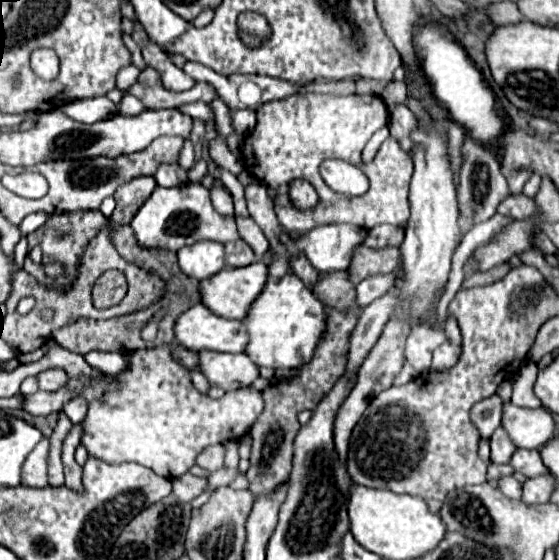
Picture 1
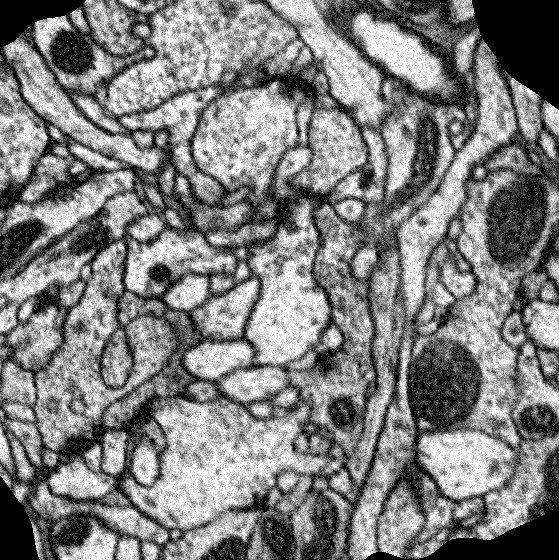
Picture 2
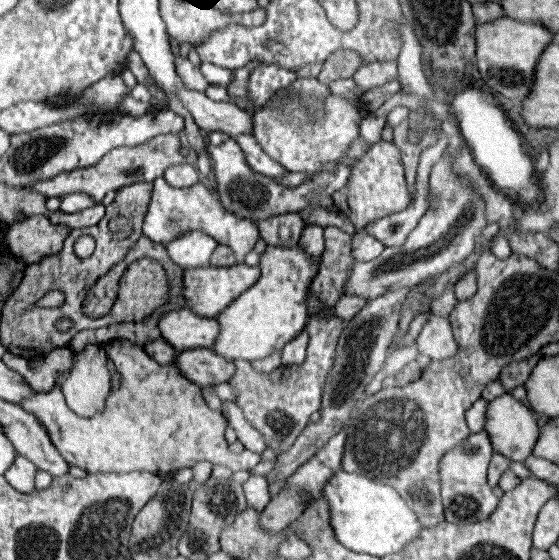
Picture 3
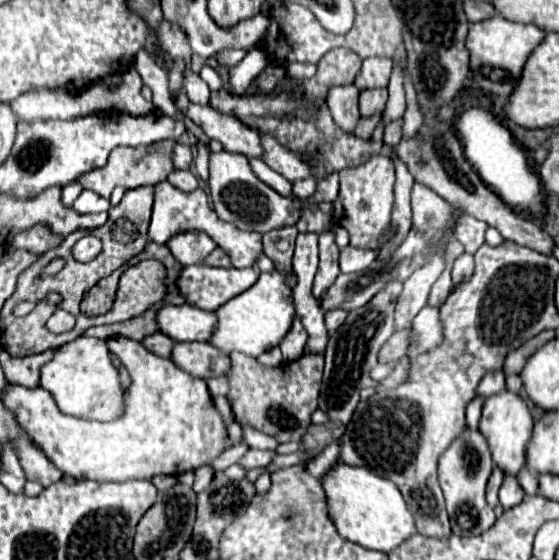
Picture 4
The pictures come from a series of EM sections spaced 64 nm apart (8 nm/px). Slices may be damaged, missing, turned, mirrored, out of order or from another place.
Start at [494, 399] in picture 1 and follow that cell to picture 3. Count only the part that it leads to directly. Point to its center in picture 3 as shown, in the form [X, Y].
[475, 418]

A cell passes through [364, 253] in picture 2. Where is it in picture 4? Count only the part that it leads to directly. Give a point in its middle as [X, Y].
[335, 318]

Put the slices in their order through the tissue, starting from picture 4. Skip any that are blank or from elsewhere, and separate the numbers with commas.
4, 3, 2, 1

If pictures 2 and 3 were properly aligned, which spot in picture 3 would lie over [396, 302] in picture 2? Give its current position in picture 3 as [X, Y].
[373, 348]

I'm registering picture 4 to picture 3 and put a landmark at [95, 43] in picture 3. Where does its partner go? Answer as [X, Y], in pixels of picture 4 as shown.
[100, 34]

